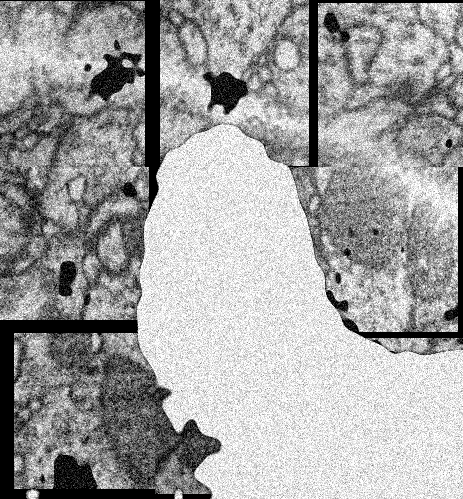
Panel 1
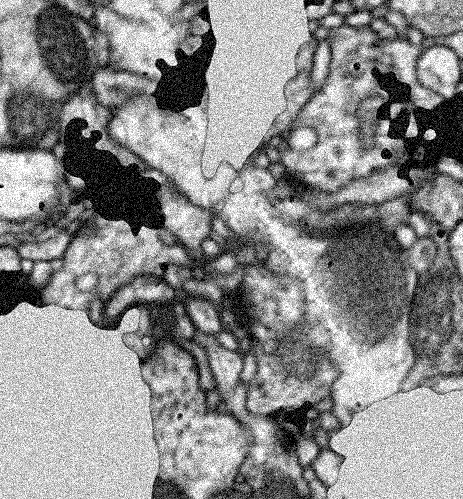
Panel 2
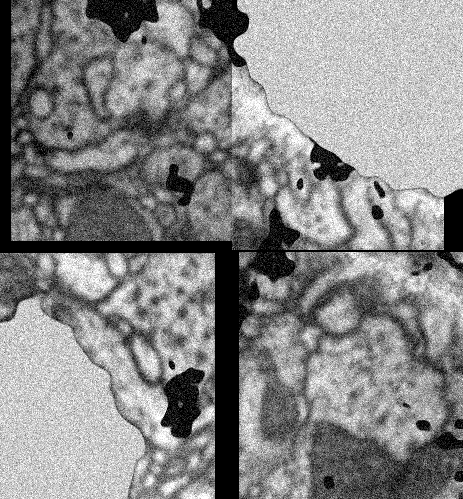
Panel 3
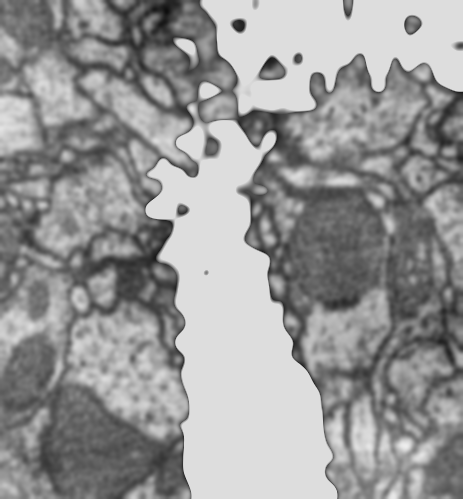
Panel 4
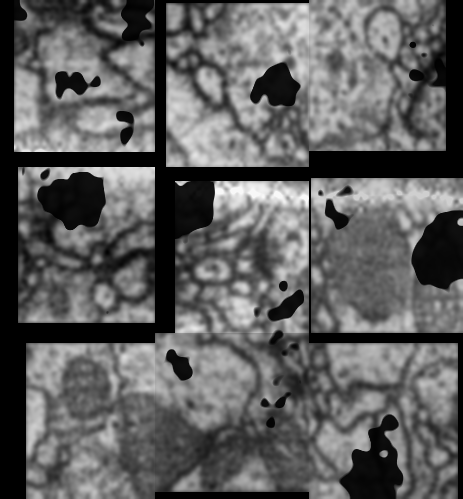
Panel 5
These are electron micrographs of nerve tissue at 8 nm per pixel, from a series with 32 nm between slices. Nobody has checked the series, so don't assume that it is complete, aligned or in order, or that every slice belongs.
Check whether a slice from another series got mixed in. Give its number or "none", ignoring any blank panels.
none

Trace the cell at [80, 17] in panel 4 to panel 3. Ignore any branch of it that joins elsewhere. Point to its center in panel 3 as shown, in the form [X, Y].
[84, 272]

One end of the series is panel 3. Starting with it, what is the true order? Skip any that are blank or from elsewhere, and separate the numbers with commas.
3, 1, 2, 5, 4

